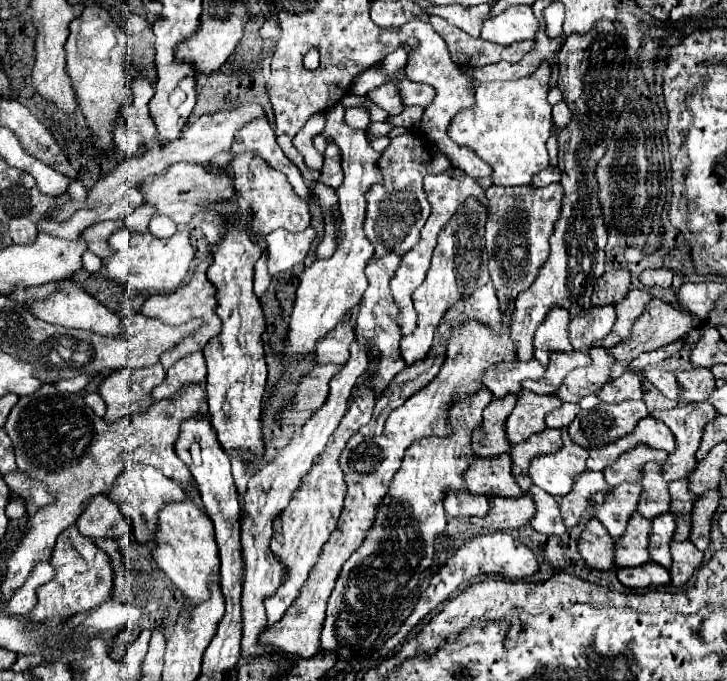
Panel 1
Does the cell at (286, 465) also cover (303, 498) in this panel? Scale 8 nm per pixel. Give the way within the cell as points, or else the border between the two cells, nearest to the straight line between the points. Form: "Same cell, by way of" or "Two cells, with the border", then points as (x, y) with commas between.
Two cells, with the border (282, 575), (284, 572), (282, 562), (279, 562), (274, 557), (270, 549), (272, 523), (289, 505), (293, 494), (300, 488), (303, 478), (312, 468)

